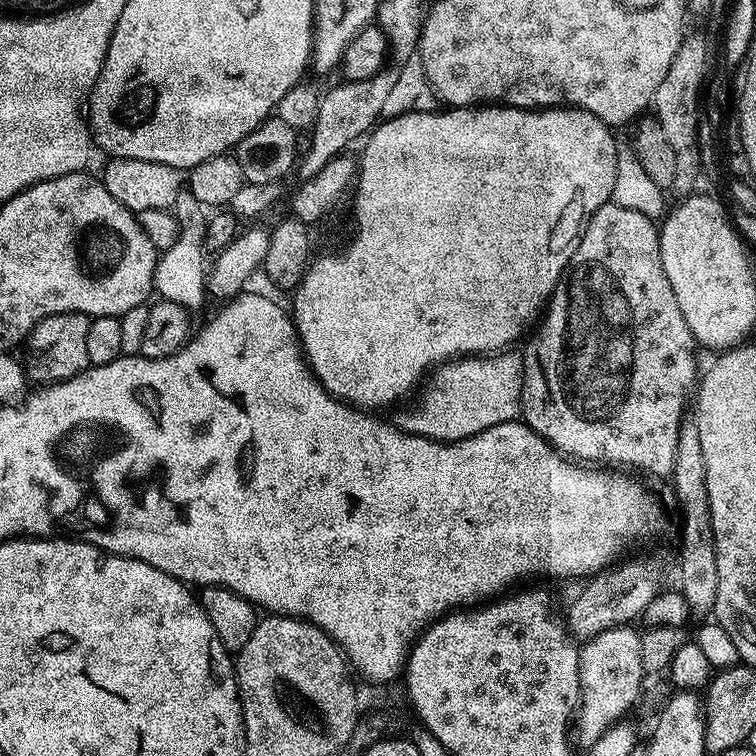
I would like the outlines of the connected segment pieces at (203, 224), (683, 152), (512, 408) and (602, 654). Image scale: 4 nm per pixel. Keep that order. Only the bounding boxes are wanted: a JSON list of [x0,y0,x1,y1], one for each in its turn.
[[153,184,210,312],[653,35,708,198],[394,350,524,442],[574,626,646,745]]

